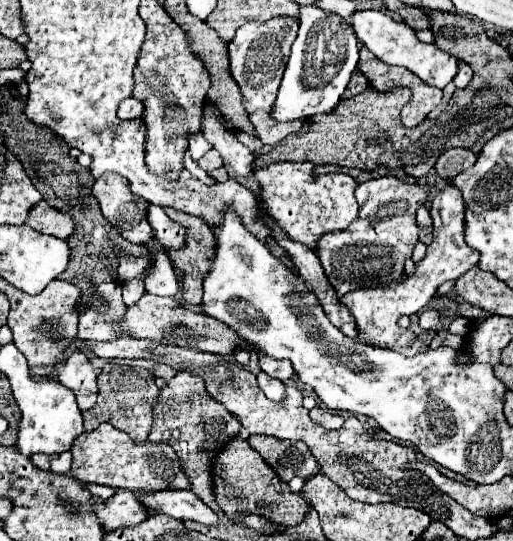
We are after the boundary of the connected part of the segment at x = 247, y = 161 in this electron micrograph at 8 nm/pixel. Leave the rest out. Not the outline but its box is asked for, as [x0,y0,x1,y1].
[202,114,262,196]

